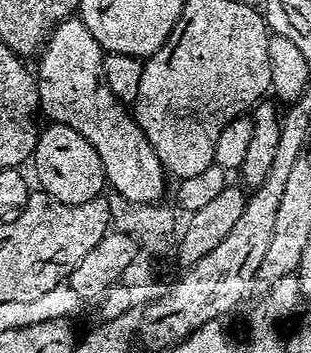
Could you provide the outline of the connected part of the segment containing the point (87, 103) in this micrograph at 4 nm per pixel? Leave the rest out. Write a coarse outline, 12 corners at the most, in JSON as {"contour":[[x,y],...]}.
{"contour":[[82,19],[37,56],[39,110],[81,133],[114,194],[159,203],[165,180],[109,93]]}

